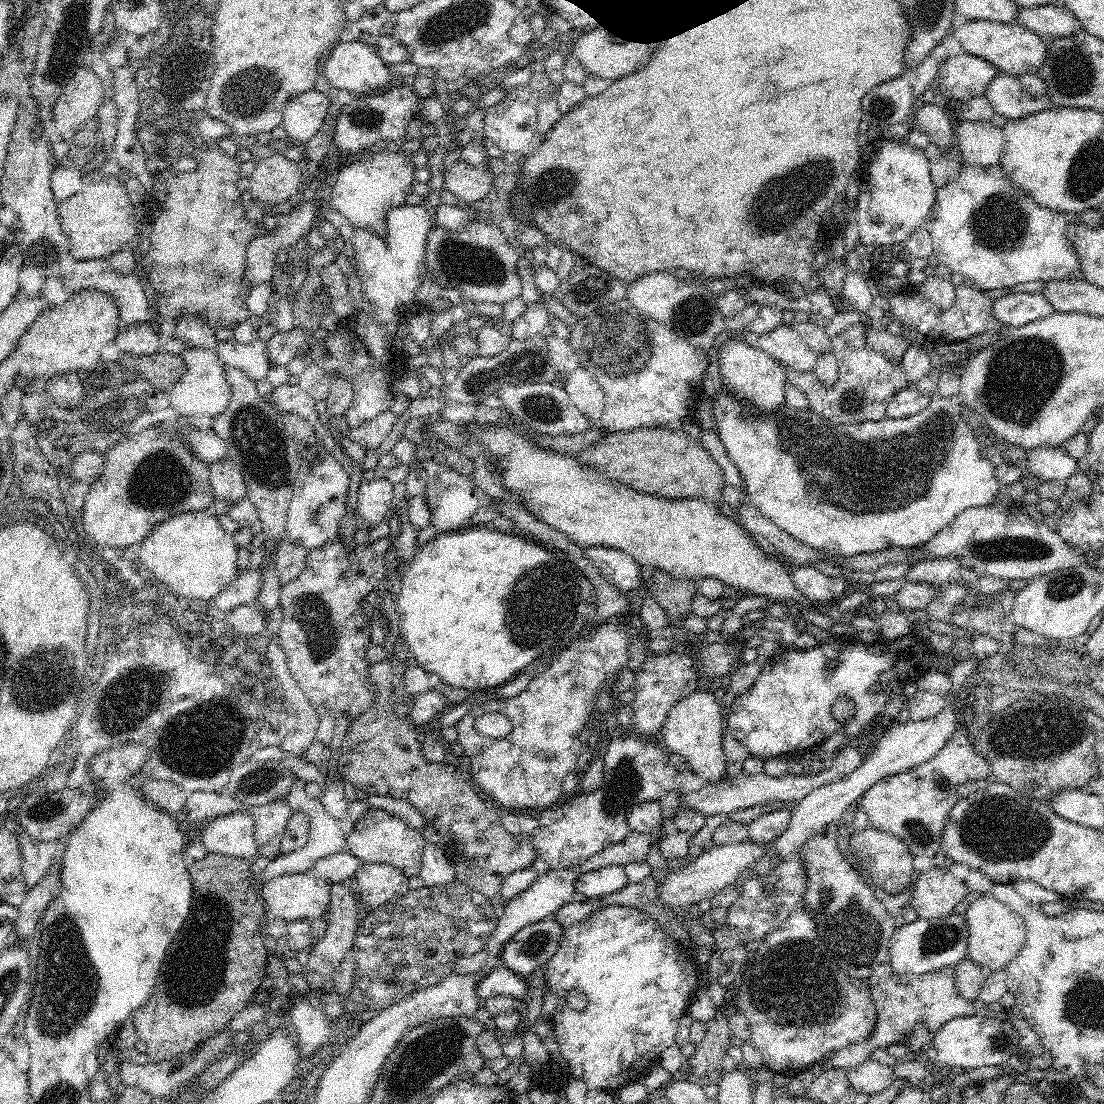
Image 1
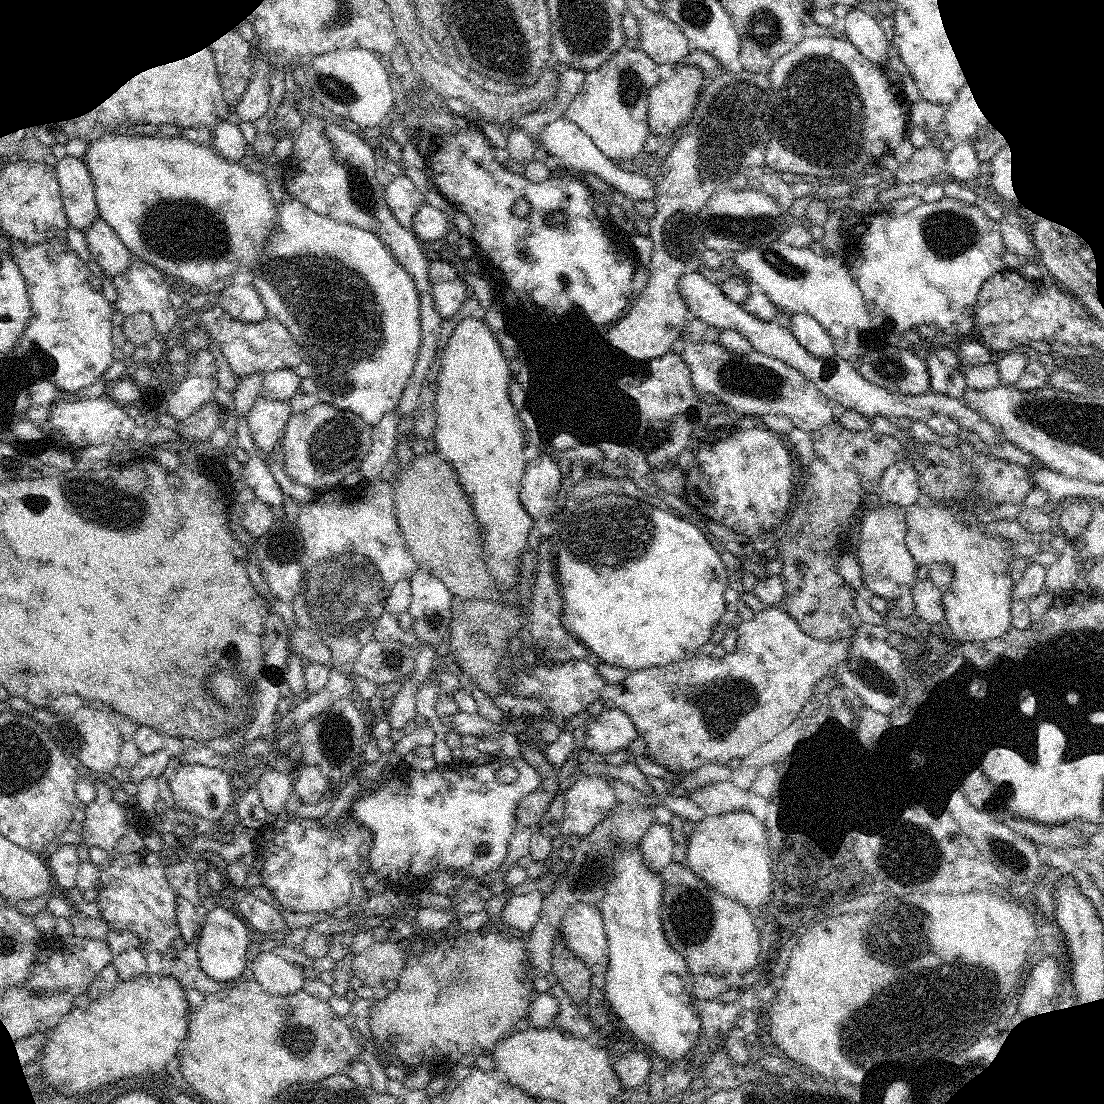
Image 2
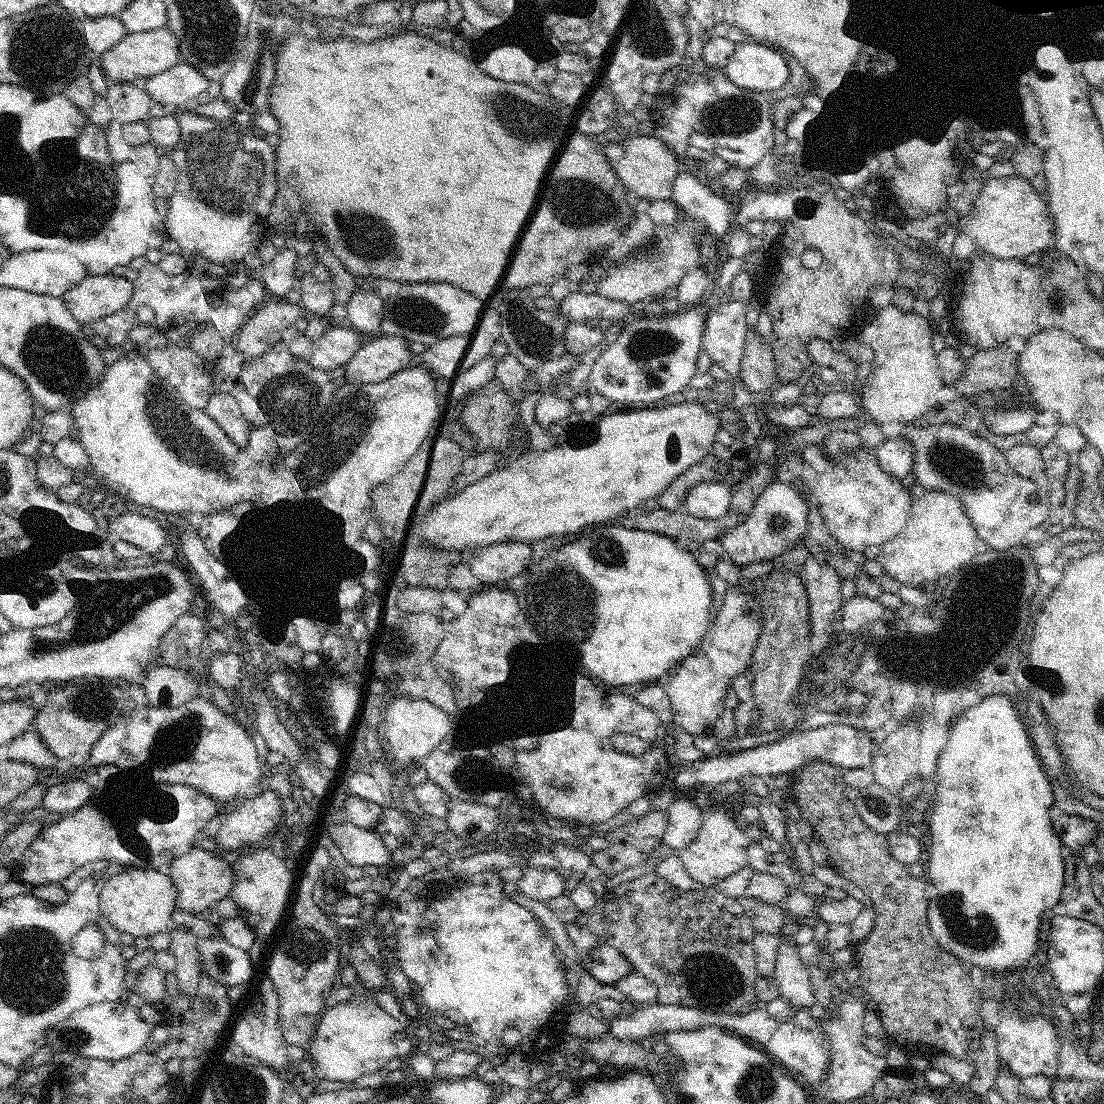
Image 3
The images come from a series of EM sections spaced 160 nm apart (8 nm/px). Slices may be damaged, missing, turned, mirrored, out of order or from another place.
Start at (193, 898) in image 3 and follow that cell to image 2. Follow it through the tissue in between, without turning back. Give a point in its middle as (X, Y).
(662, 39)

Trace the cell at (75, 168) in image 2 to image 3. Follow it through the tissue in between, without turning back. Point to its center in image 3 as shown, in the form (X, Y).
(49, 273)

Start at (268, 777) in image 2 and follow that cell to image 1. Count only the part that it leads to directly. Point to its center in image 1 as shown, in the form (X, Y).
(469, 183)

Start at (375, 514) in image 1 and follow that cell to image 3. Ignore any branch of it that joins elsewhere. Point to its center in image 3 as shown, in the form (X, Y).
(709, 500)

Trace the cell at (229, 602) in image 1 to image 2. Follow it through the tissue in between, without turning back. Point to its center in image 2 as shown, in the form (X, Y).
(717, 797)

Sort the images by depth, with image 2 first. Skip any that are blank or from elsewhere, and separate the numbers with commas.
2, 1, 3

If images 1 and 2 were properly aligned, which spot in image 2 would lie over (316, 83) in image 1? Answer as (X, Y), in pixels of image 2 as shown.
(253, 984)

